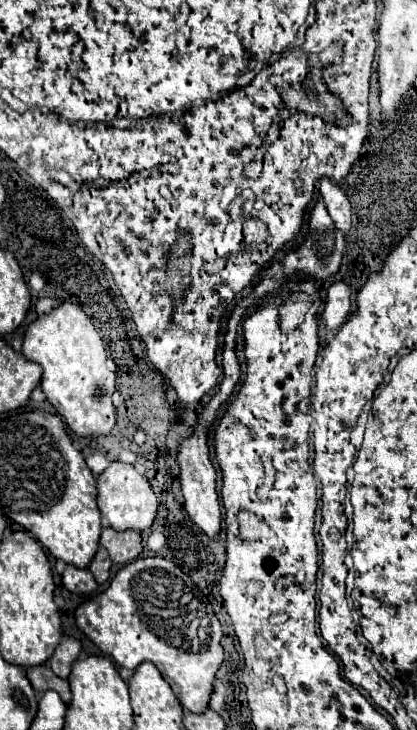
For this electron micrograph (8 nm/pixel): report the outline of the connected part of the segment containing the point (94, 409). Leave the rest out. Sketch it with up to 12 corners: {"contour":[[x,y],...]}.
{"contour":[[72,303],[38,317],[22,353],[80,437],[114,429],[114,367]]}

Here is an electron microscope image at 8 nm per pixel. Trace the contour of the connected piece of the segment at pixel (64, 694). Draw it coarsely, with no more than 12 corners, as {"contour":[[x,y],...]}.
{"contour":[[48,665],[26,669],[34,691],[56,691],[72,701],[68,681],[56,677]]}

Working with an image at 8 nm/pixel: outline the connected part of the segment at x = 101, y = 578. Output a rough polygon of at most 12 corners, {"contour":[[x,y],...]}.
{"contour":[[100,547],[94,555],[90,573],[98,585],[110,579],[112,561],[108,551]]}

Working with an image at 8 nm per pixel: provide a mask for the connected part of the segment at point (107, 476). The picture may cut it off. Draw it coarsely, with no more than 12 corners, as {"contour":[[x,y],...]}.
{"contour":[[132,465],[98,477],[98,509],[116,531],[146,531],[158,499]]}

